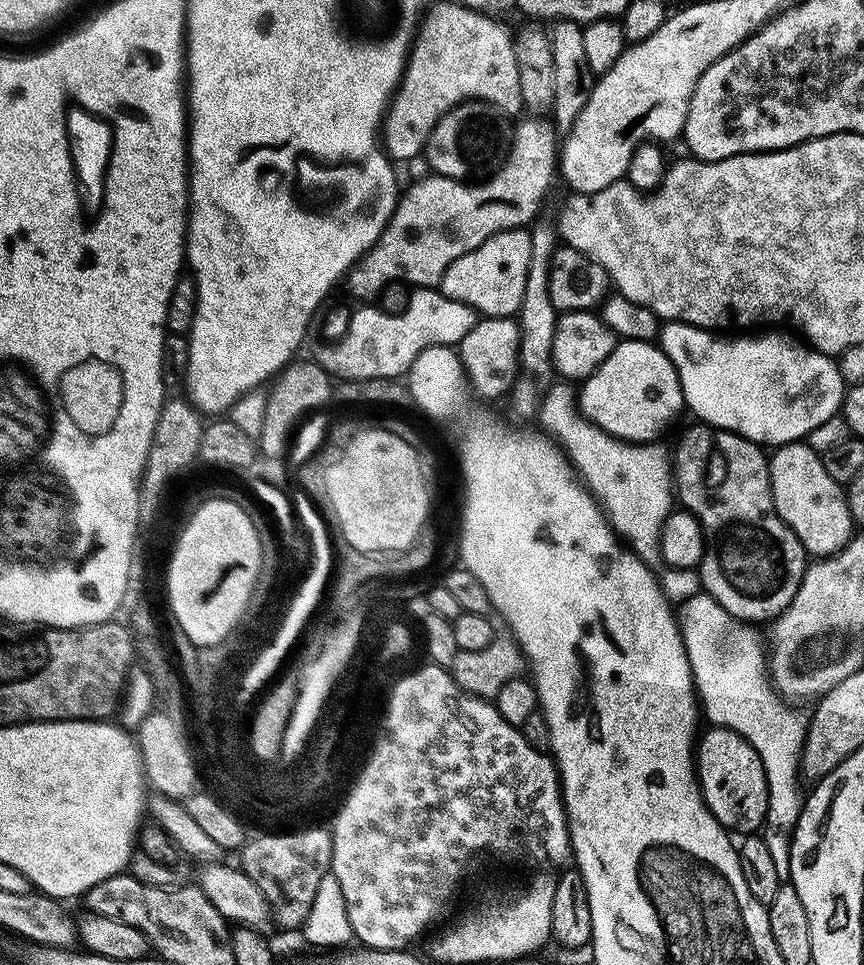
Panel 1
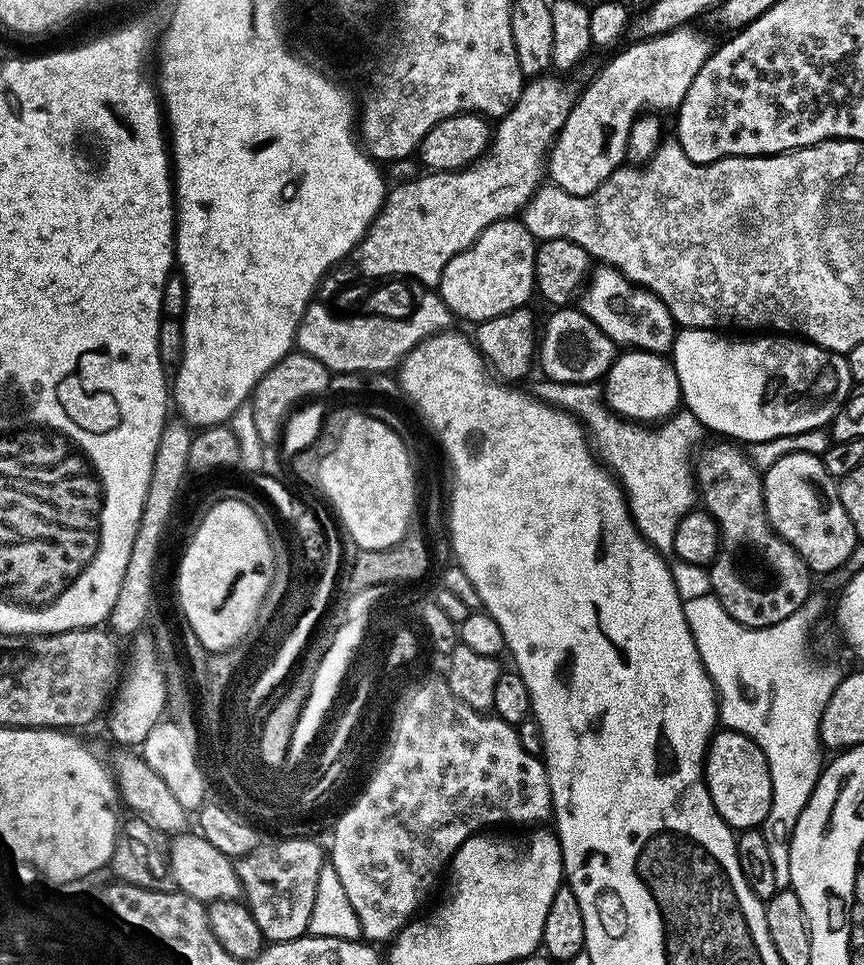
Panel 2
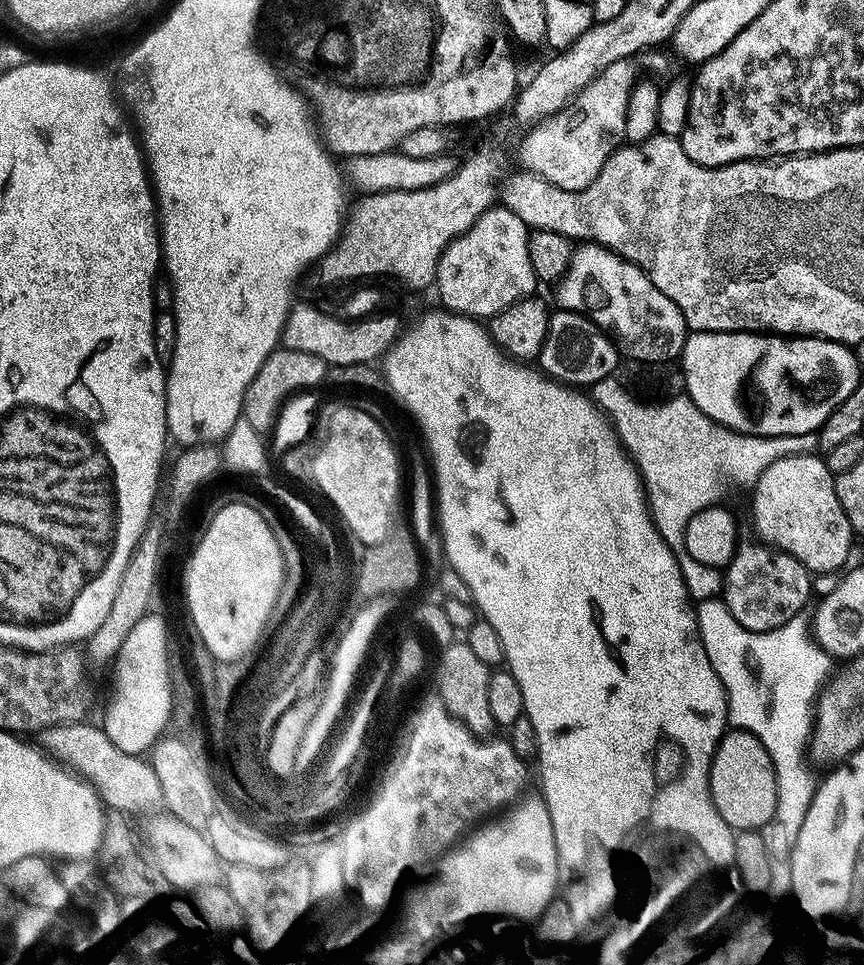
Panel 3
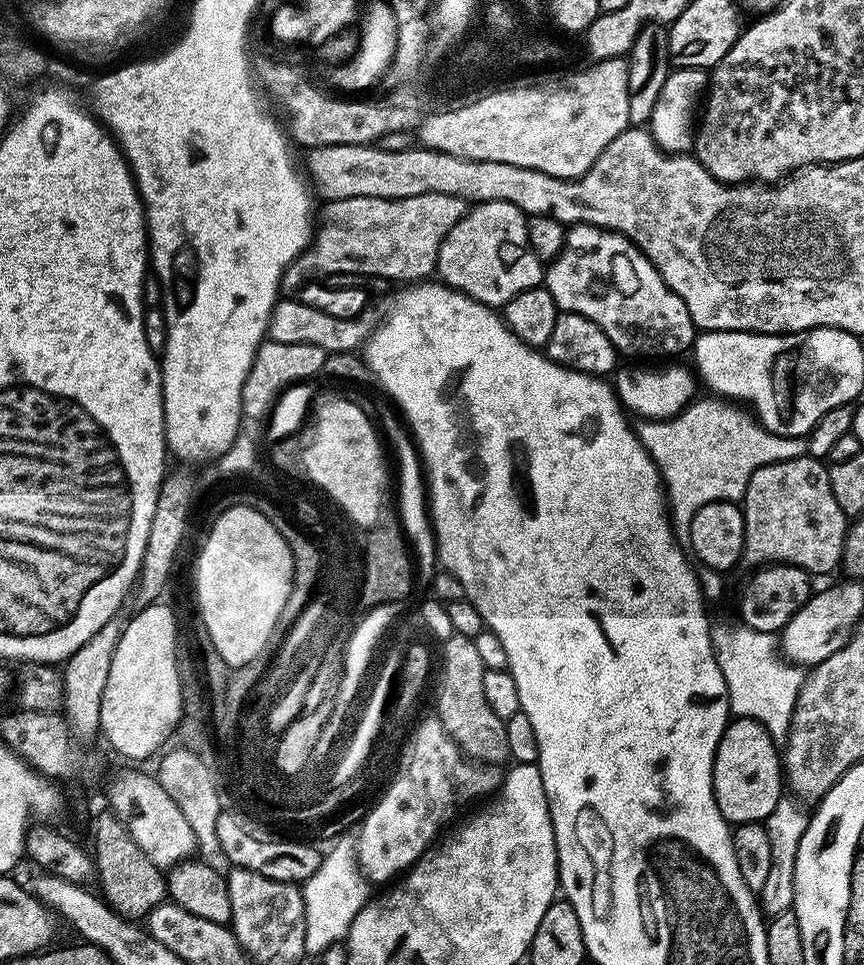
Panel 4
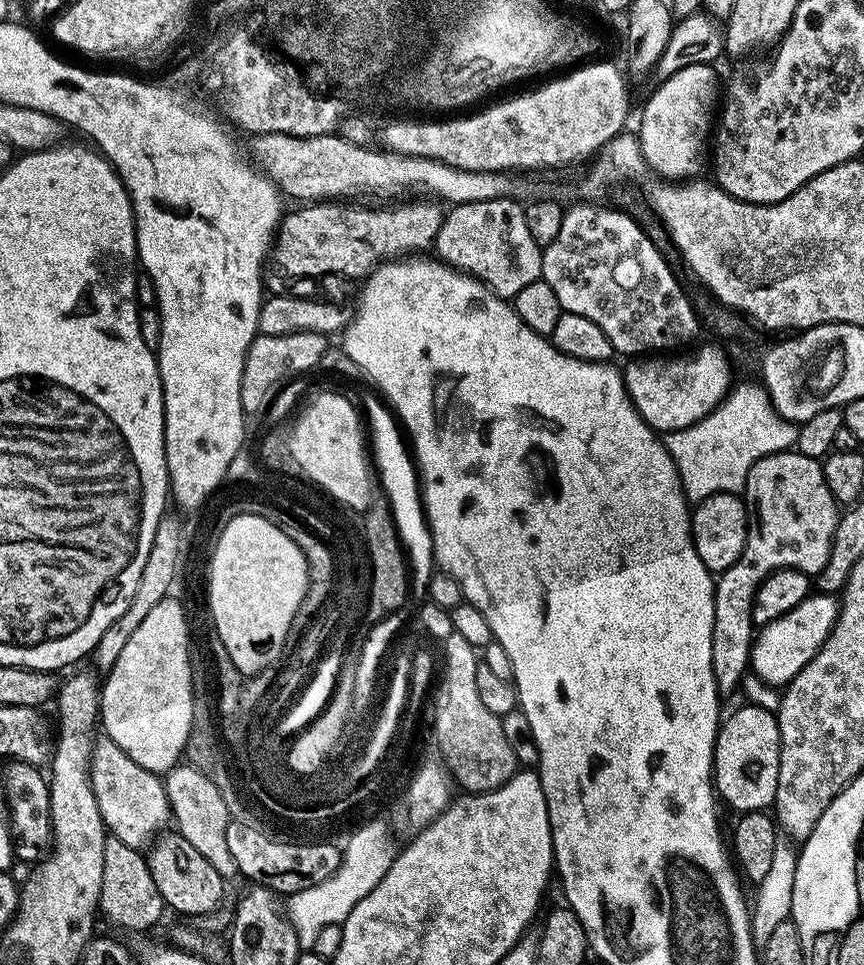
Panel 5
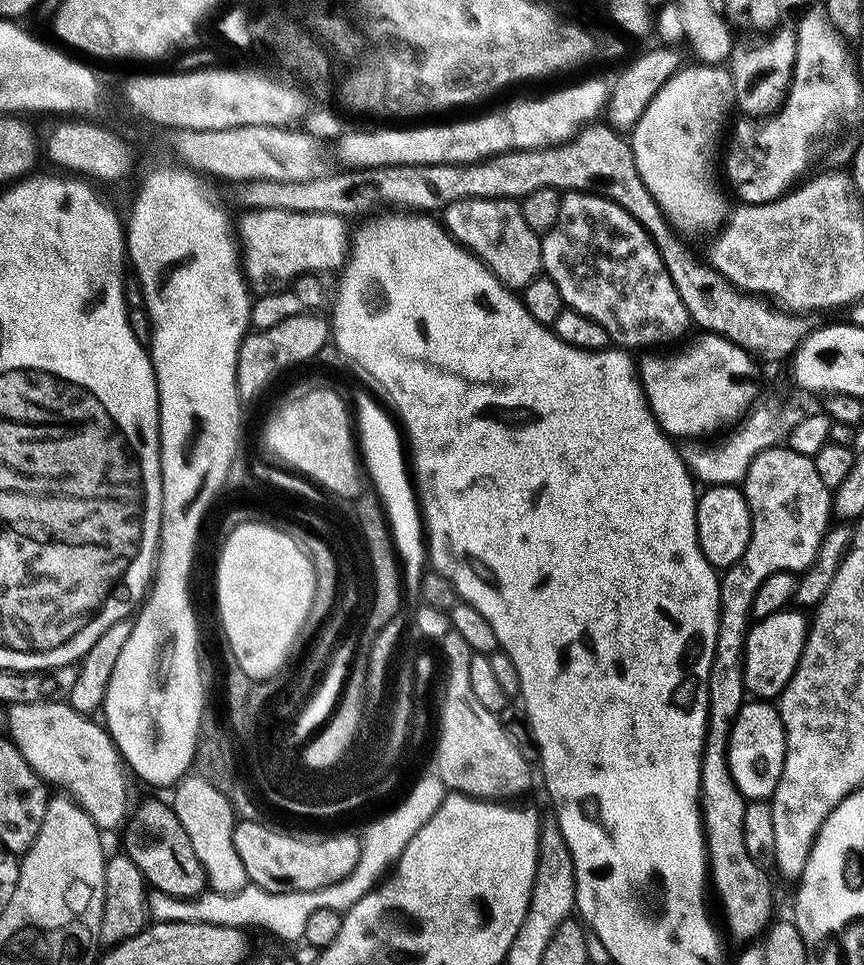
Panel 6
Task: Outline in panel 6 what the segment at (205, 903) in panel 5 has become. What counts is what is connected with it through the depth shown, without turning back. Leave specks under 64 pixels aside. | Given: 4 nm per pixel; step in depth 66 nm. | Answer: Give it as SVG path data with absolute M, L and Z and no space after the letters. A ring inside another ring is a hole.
M148 800L127 821L123 829L123 851L142 870L145 880L153 889L164 896L173 896L176 900L192 900L208 888L208 879L198 854L194 854L194 845L190 843L190 834L178 822L178 814L171 803L160 800Z

